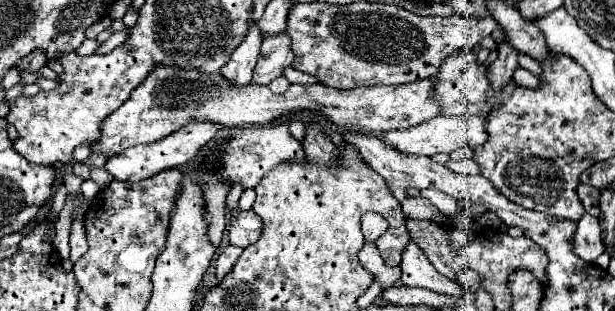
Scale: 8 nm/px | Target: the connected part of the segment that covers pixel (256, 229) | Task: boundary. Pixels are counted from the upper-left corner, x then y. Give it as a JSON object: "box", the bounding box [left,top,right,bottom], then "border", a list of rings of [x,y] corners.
{"box":[229,210,263,248],"border":[[[251,210],[237,212],[229,222],[229,242],[233,246],[247,248],[259,240],[261,230],[263,230],[263,222],[255,212]]]}

